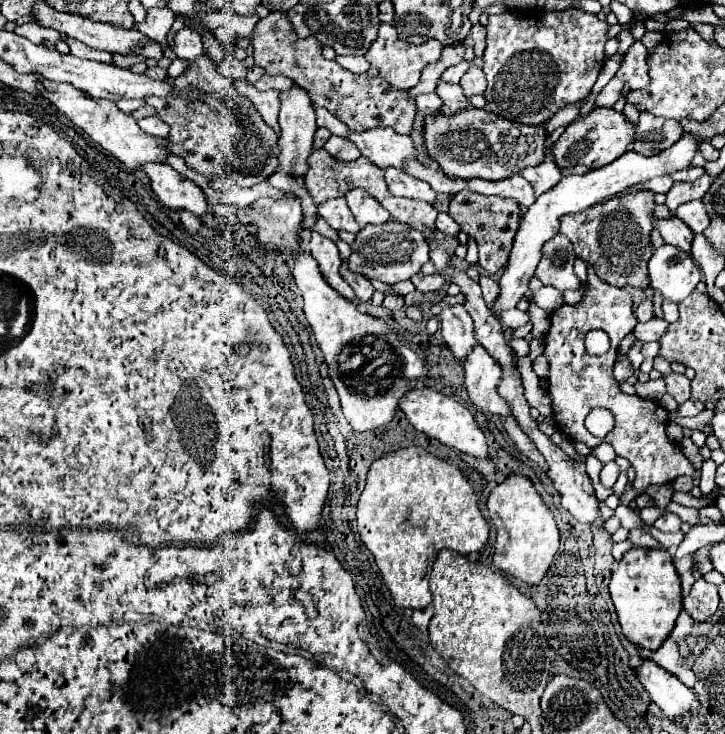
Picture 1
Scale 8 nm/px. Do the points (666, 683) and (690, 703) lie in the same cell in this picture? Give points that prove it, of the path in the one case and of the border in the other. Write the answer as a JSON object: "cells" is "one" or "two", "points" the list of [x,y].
{"cells":"one","points":[[675,692]]}

